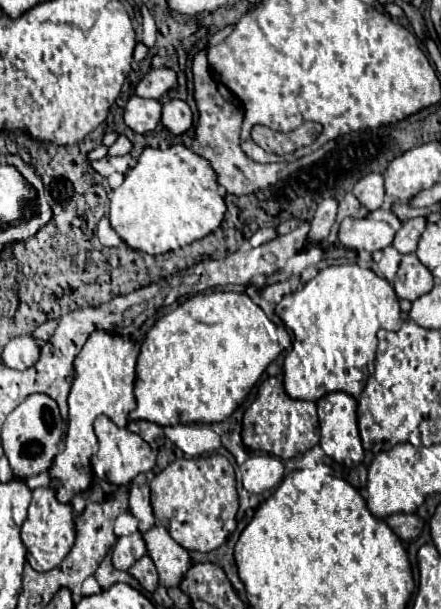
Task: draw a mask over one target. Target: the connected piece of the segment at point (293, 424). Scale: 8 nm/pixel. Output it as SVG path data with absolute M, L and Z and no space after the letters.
M277 377L265 379L257 389L257 399L245 411L242 419L242 442L253 451L265 451L281 459L303 454L319 443L319 421L313 401L291 399Z

